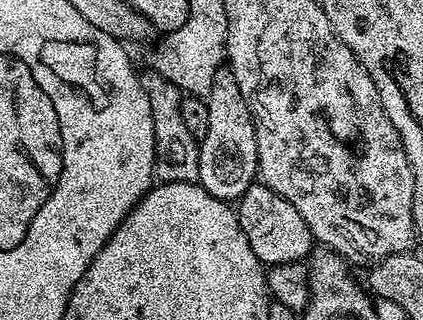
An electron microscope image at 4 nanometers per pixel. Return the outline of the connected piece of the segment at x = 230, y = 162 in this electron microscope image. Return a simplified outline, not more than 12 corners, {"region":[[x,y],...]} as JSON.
{"region":[[230,68],[205,96],[198,185],[235,204],[257,182],[255,121]]}

